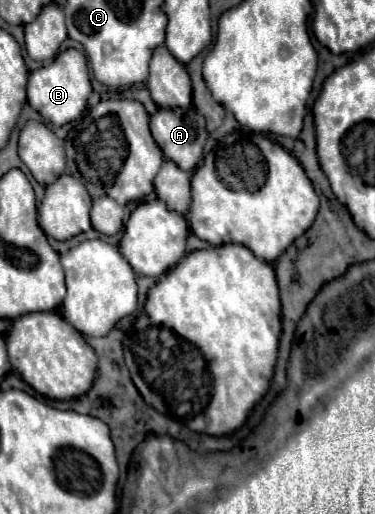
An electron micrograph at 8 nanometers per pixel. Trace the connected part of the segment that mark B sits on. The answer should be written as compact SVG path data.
M67 49L67 51L59 53L49 65L45 65L29 75L27 101L47 123L61 127L84 114L91 91L93 89L91 89L91 81L89 81L87 57L77 49Z

